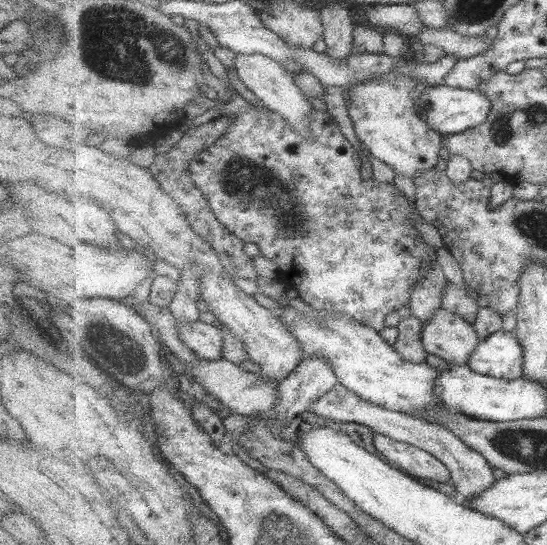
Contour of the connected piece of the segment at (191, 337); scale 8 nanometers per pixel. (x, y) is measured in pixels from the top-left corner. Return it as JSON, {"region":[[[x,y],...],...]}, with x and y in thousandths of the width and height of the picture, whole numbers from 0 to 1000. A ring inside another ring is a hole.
{"region":[[[364,587],[353,593],[324,589],[329,620],[347,637],[362,659],[402,661],[410,650],[410,611],[391,593],[378,594]]]}

